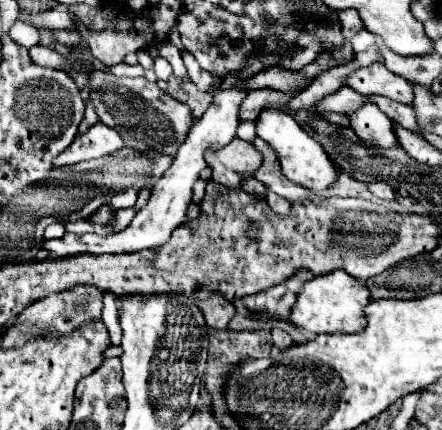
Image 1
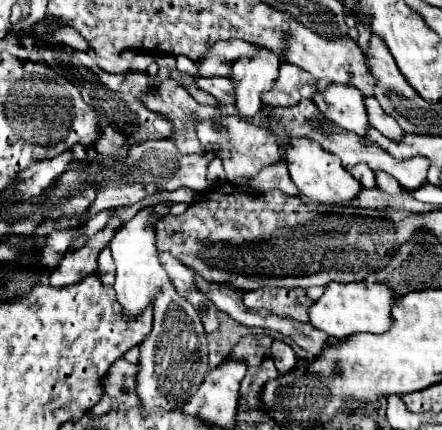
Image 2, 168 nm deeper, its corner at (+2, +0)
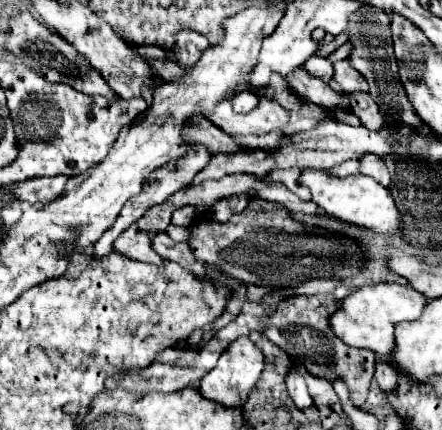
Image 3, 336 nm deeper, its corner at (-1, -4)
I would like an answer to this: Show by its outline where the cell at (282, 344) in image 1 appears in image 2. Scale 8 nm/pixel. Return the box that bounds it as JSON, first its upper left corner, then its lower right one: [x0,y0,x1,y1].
[273,341,297,373]

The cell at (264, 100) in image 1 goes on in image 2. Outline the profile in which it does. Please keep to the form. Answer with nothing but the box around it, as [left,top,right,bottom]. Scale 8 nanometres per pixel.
[263,63,317,107]

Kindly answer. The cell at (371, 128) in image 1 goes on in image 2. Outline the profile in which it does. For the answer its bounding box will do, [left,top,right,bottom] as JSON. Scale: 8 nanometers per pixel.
[311,85,369,135]

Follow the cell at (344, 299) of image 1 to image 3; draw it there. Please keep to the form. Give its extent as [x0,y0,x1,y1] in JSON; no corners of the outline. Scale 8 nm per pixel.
[328,283,426,359]

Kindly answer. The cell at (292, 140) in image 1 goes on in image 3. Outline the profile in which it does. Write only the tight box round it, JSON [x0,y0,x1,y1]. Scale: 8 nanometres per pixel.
[300,169,404,235]

